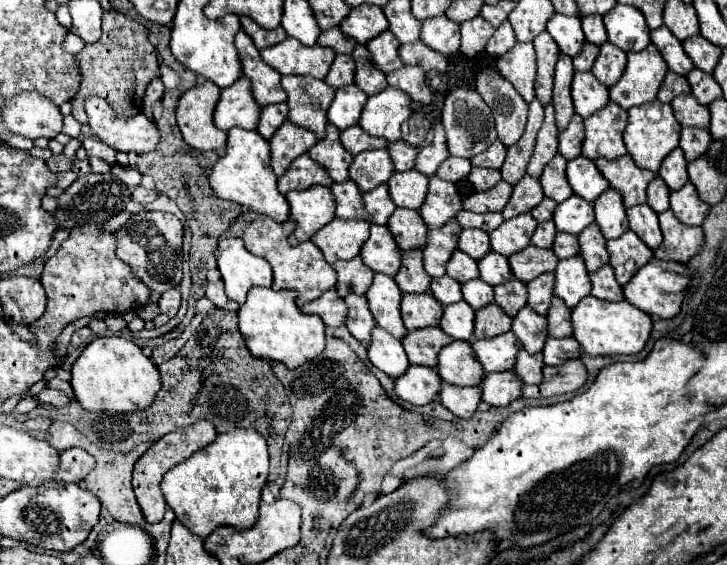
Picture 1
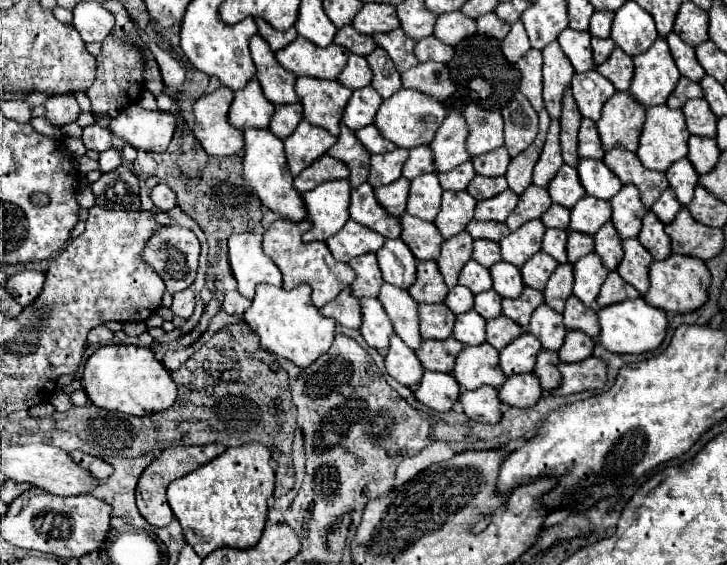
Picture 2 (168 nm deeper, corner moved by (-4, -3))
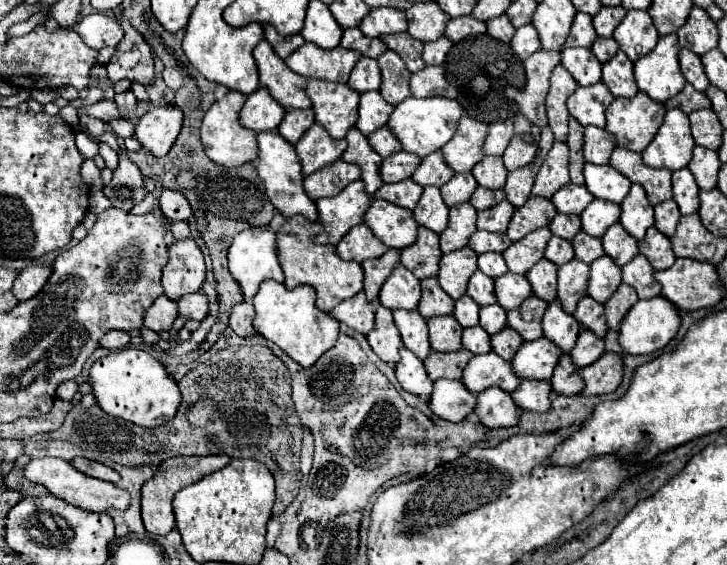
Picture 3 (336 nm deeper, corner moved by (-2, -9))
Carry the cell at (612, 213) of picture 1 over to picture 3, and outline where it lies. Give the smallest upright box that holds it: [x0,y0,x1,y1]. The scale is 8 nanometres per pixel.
[621,185,653,239]

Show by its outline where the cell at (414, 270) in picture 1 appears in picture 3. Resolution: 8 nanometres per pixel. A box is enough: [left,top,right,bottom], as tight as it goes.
[417,279,455,317]

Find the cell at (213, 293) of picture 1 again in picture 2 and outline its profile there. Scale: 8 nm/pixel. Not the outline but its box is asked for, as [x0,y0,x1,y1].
[223,291,251,317]

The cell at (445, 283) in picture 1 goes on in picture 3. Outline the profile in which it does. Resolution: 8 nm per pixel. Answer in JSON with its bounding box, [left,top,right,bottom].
[453,297,479,327]

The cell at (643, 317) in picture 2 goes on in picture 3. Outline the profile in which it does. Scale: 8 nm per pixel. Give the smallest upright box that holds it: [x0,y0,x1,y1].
[619,297,681,355]

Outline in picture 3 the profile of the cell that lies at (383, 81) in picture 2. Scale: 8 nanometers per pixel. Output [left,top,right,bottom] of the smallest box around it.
[377,51,411,105]

